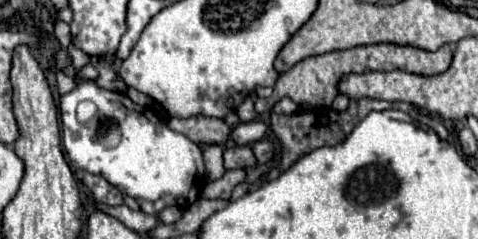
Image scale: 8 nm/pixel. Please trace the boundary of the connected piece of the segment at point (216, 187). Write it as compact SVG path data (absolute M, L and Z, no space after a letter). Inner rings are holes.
M230 169L220 179L208 181L204 191L202 191L202 197L206 197L206 199L230 199L232 189L242 181L244 181L244 171L242 169Z

